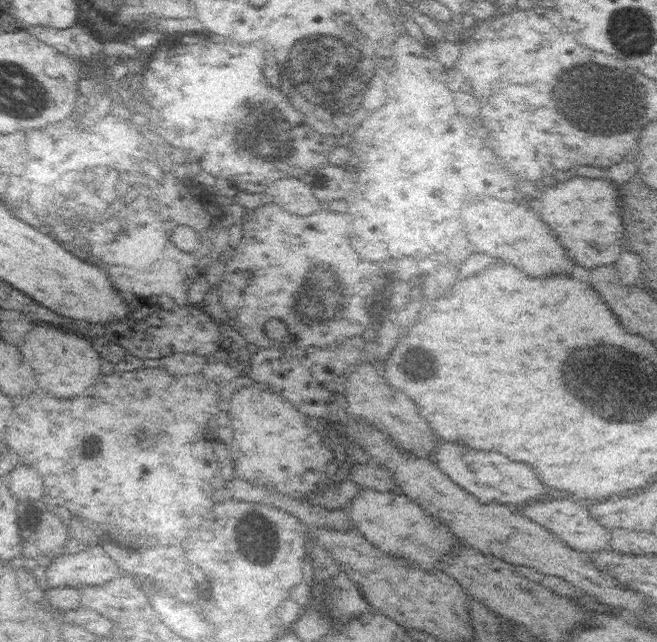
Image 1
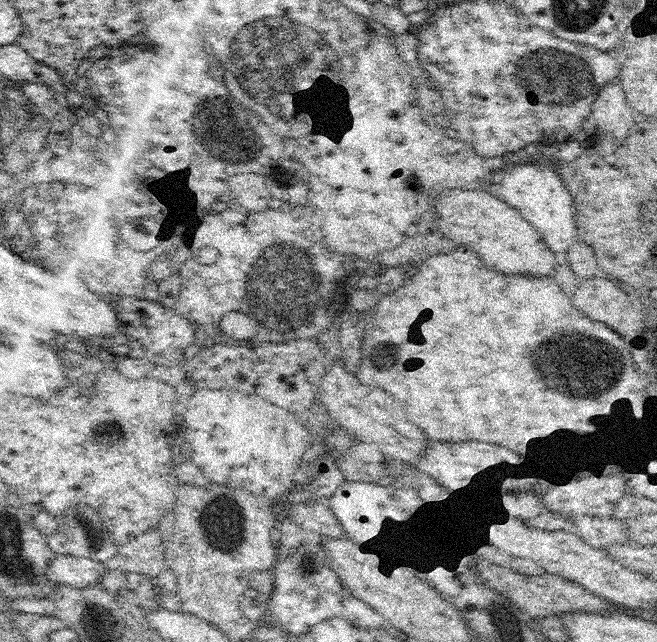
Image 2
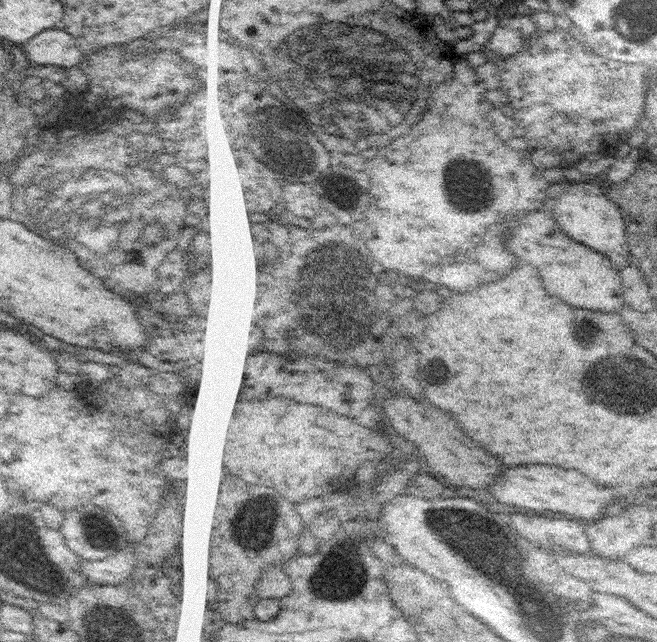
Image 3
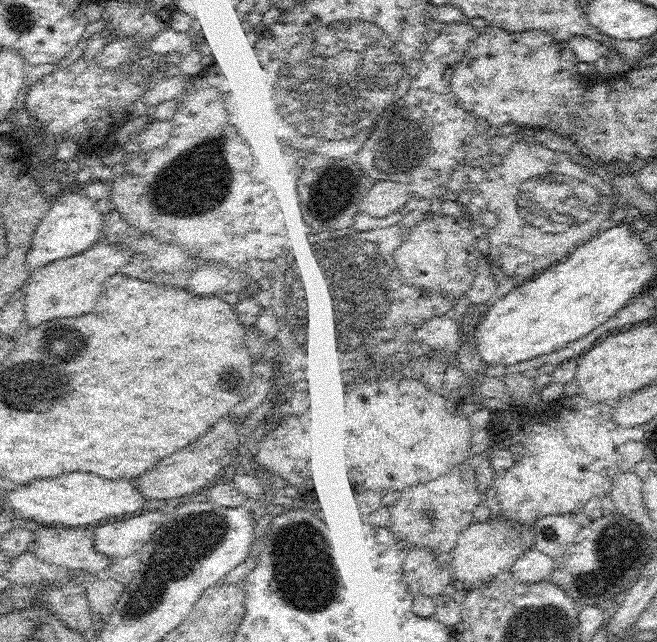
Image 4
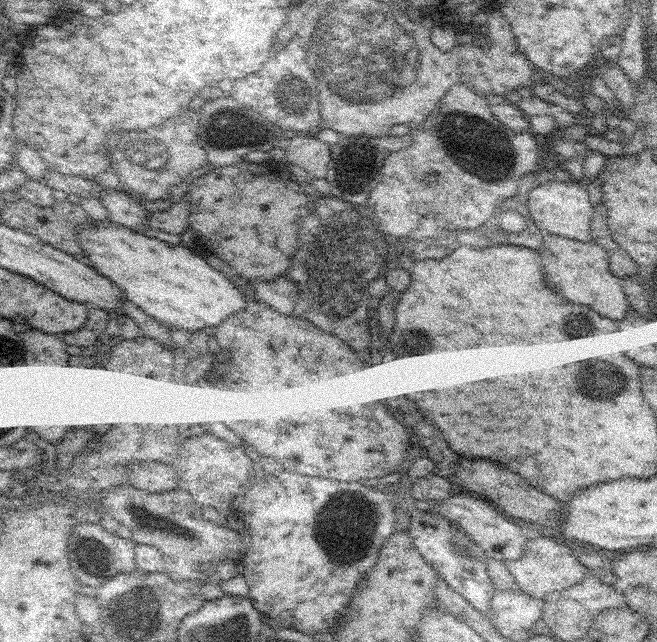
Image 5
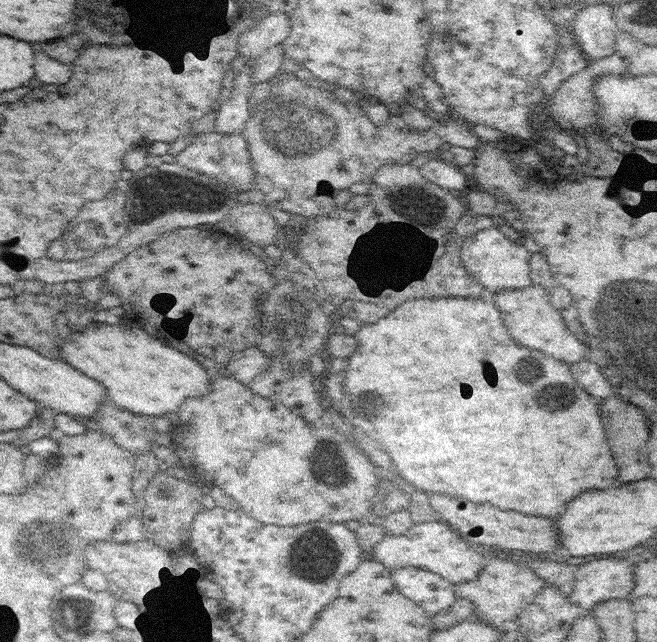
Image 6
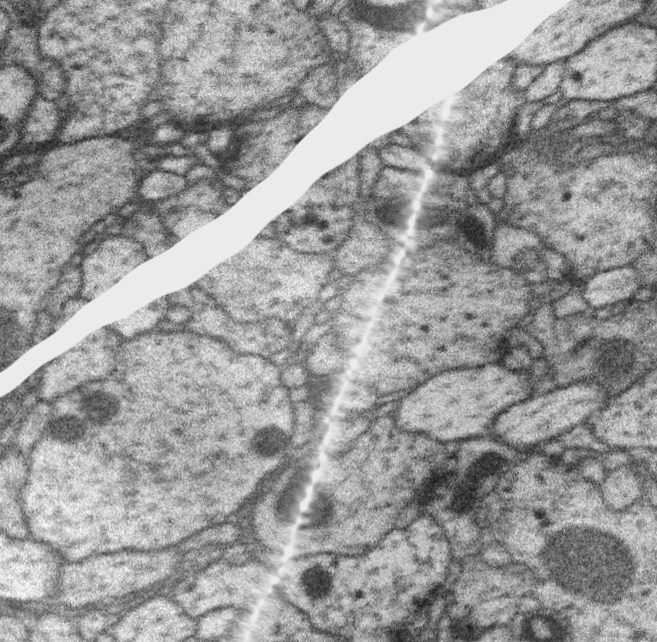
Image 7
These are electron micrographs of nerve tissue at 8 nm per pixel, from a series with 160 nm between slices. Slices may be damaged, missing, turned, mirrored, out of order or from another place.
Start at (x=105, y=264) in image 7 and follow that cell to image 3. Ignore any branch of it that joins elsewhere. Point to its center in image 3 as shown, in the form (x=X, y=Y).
(x=586, y=214)

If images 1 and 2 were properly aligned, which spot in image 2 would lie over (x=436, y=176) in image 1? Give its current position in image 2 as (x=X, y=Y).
(x=394, y=163)

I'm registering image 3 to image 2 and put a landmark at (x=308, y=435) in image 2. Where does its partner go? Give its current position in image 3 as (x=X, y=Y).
(x=358, y=445)

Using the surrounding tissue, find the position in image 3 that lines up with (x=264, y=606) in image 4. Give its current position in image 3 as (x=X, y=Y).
(x=386, y=602)

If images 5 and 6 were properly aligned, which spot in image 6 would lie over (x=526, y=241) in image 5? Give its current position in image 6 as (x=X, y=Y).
(x=473, y=291)

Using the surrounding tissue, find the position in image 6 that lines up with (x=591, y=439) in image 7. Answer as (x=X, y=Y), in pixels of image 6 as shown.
(x=33, y=421)

